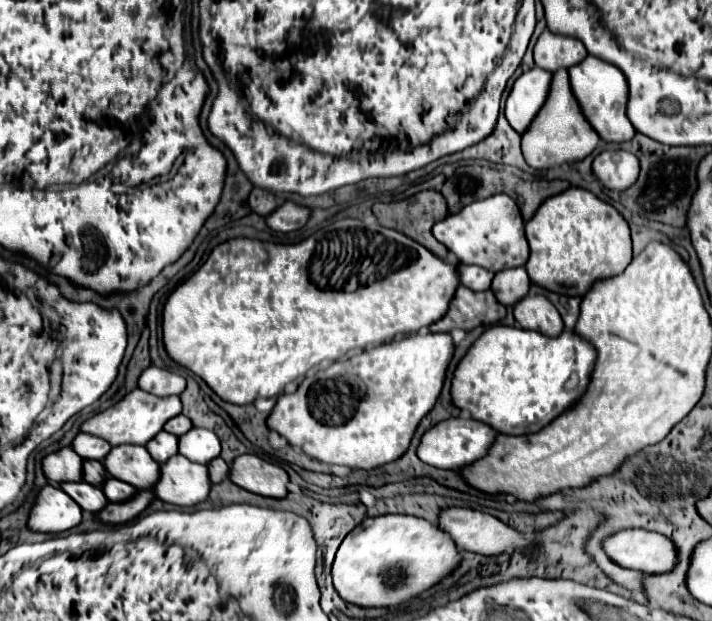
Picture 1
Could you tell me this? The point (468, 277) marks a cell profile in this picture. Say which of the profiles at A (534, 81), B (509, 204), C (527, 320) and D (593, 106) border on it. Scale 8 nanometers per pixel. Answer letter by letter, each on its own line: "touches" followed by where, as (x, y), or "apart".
A: apart
B: touches (477, 265)
C: apart
D: apart

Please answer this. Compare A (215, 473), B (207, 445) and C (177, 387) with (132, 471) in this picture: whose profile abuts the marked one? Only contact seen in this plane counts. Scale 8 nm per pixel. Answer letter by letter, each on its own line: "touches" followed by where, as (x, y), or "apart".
A: apart
B: apart
C: apart

